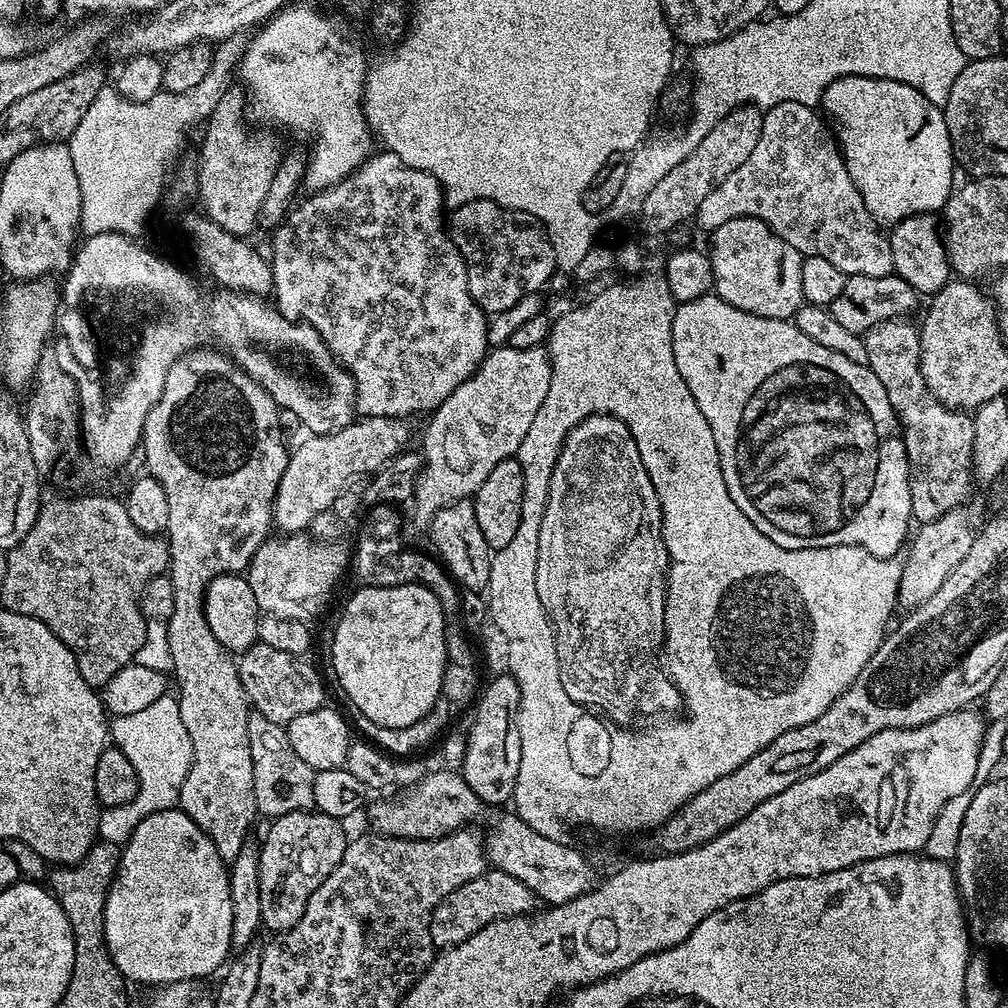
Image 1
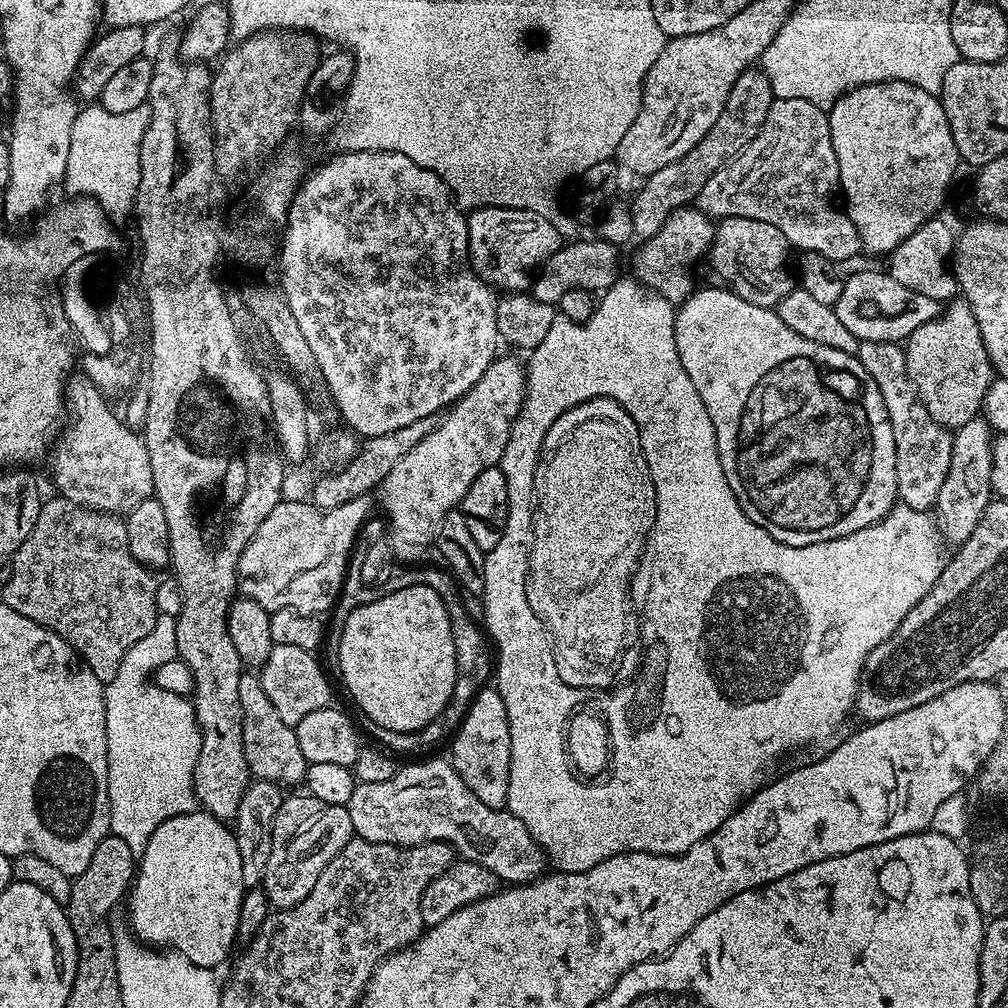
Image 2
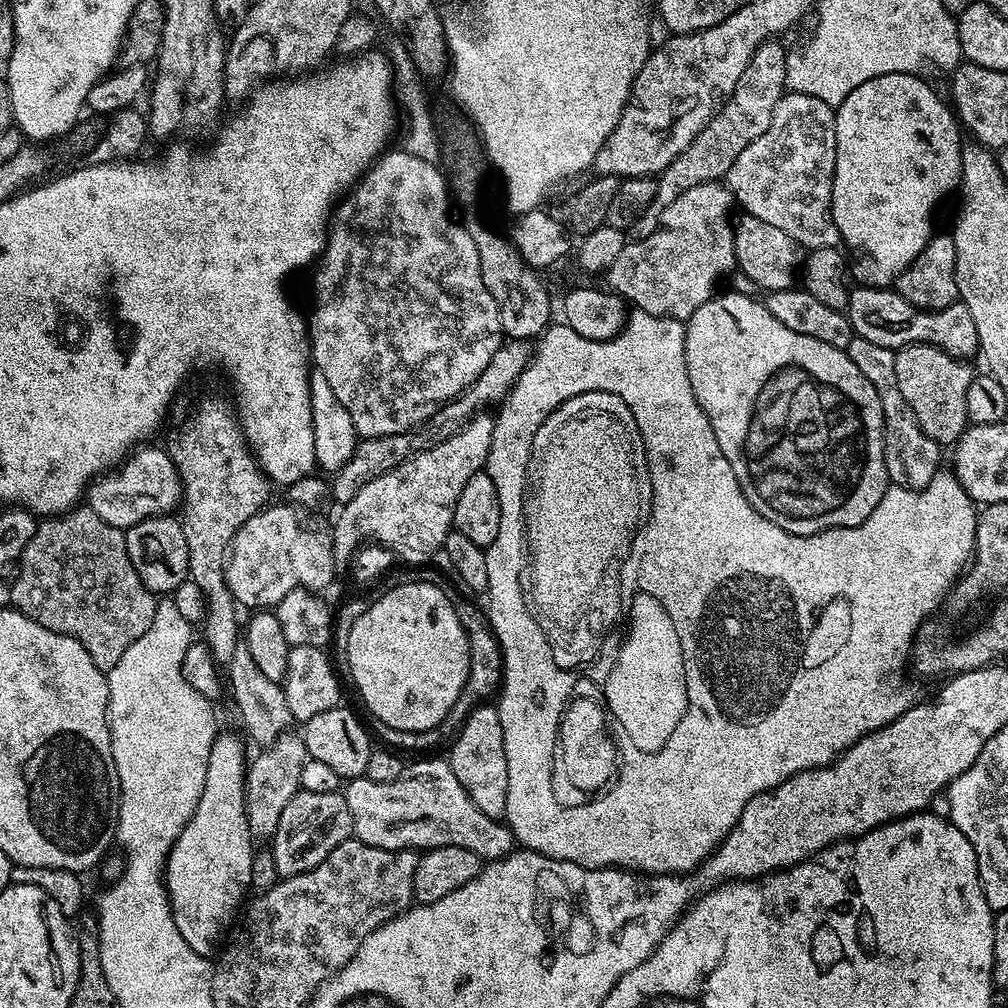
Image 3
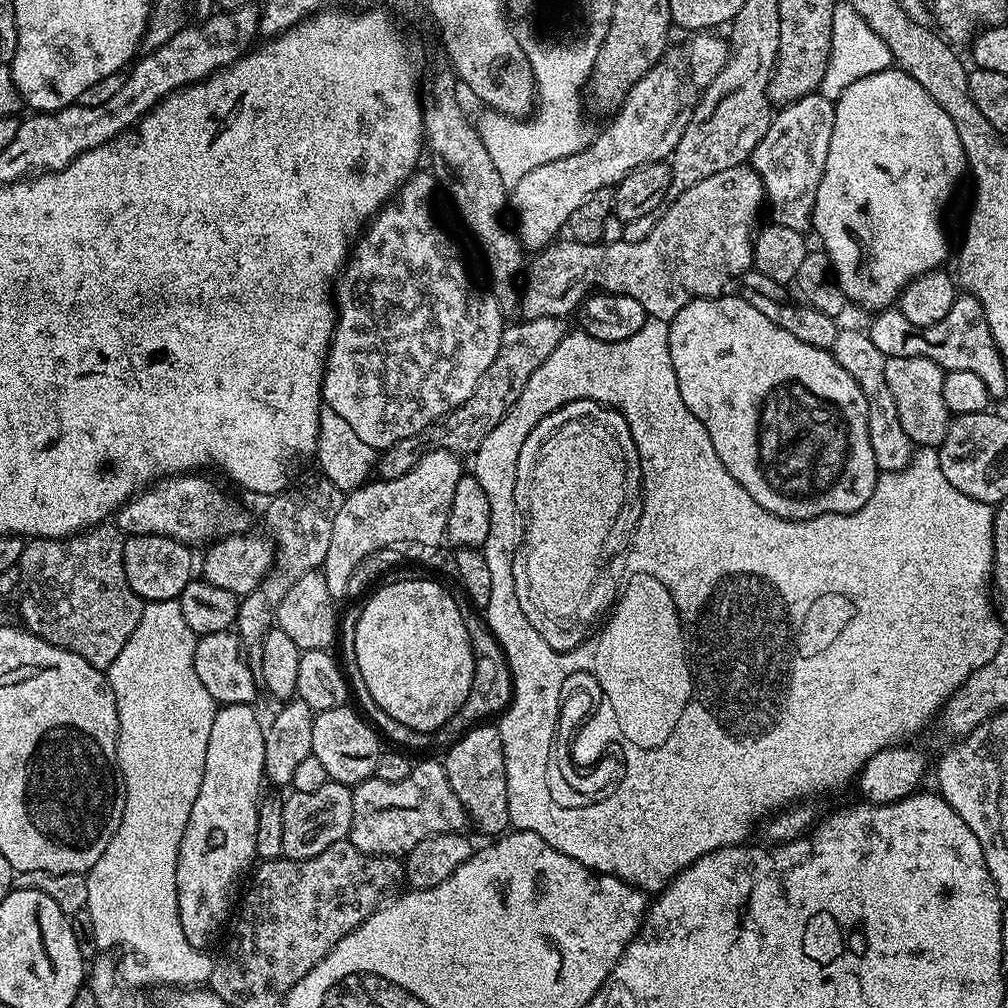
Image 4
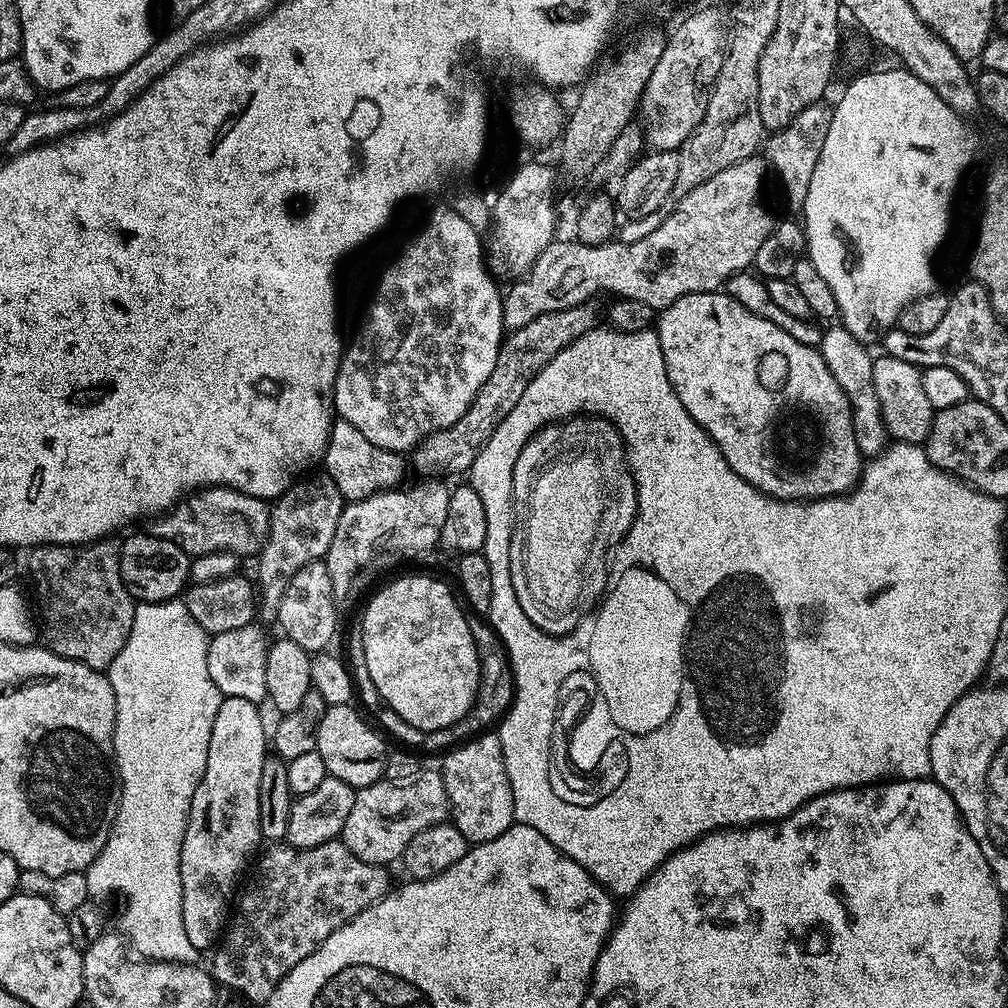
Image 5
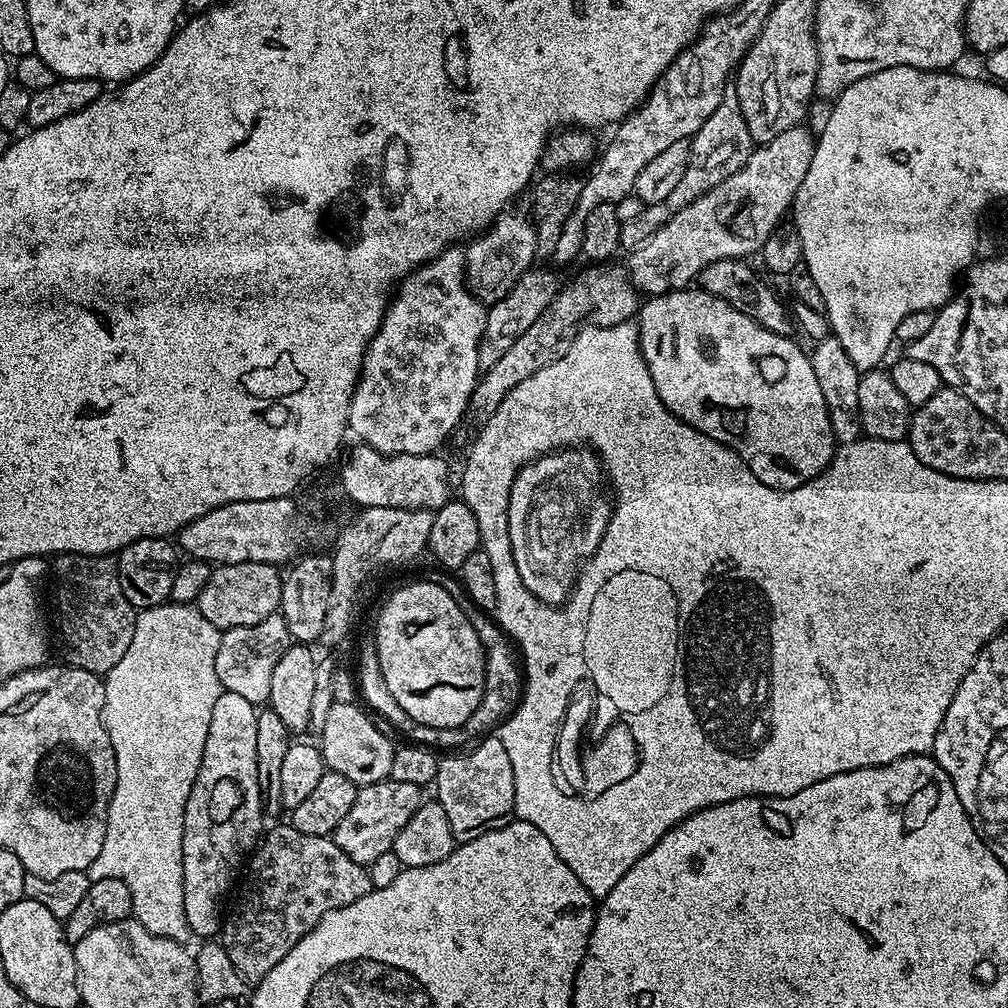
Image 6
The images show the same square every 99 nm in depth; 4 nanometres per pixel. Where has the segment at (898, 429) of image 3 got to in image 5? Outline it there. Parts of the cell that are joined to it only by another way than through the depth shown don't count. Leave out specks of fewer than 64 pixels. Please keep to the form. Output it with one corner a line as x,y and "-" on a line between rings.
836,322
825,327
820,333
818,351
826,362
830,374
834,374
834,382
842,386
842,394
846,396
852,411
854,442
858,442
861,457
871,458
880,455
889,443
888,431
884,428
882,414
878,406
878,396
874,394
874,370
872,369
873,353
850,330

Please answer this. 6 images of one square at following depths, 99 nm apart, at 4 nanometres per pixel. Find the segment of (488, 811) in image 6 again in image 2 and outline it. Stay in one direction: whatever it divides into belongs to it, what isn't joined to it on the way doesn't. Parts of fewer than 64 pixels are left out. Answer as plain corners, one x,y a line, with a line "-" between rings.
492,686
481,688
457,728
460,729
452,740
450,755
452,768
470,786
470,794
478,802
491,808
504,808
510,790
510,724
506,702
502,702
499,691

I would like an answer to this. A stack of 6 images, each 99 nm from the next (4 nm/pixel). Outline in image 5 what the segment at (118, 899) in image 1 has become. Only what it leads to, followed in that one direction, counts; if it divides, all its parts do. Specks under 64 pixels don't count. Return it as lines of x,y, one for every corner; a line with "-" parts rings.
245,698
221,699
218,714
214,714
214,730
210,730
206,770
202,782
198,782
198,790
194,790
188,811
180,855
182,923
186,925
186,938
201,950
211,949
221,939
230,916
228,899
232,891
233,896
237,891
236,879
244,867
249,867
252,851
262,840
258,826
258,786
262,782
262,766
270,752
270,736
266,728
264,732
259,710
256,702

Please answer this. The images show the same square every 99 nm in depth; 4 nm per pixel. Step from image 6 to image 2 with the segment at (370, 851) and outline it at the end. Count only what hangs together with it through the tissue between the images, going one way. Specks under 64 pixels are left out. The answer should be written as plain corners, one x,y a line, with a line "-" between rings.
447,759
424,760
421,764
397,767
394,778
386,782
357,783
346,807
353,833
359,839
401,846
428,844
432,840
440,840
443,844
449,844
463,859
486,866
486,870
495,874
497,881
509,882
511,885
528,884
531,880
538,880
545,875
545,854
534,842
526,826
522,826
520,819
512,812
504,808
491,808
483,802
478,802
478,798
470,794
470,786
462,782
462,778

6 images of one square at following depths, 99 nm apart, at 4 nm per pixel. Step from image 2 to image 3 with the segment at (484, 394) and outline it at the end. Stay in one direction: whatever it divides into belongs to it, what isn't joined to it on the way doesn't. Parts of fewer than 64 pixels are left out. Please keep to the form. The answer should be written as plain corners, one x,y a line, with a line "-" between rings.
477,414
453,436
446,438
446,442
425,452
415,453
403,460
394,470
366,482
366,486
362,486
362,490
358,490
358,494
354,494
354,498
350,498
350,502
339,509
340,517
336,520
336,526
331,527
333,554
337,565
347,565
365,542
375,542
393,550
405,548
408,552
439,553
444,547
448,533
453,531
452,519
458,494
462,494
466,482
470,482
470,478
474,478
474,474
487,465
490,438
493,434
493,417
488,414

